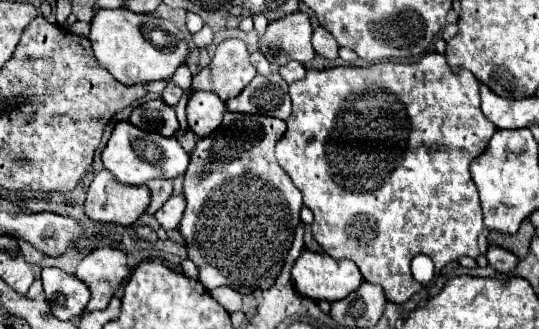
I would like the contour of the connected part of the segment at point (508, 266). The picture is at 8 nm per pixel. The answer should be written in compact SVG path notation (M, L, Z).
M496 245L488 247L486 257L488 257L490 267L494 267L498 273L512 273L516 269L516 265L518 265L518 257L516 255L512 255L510 251L500 249Z

